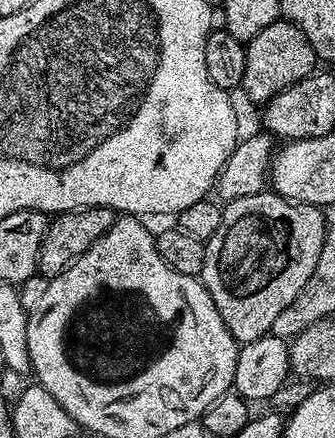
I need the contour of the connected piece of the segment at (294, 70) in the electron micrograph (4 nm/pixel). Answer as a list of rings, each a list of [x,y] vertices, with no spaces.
[[[278,19],[271,23],[259,35],[255,35],[245,45],[247,67],[243,67],[243,79],[240,92],[245,92],[253,101],[264,103],[270,101],[279,91],[299,83],[305,77],[312,77],[319,62],[311,43],[307,43],[307,35],[299,27],[289,21]]]

